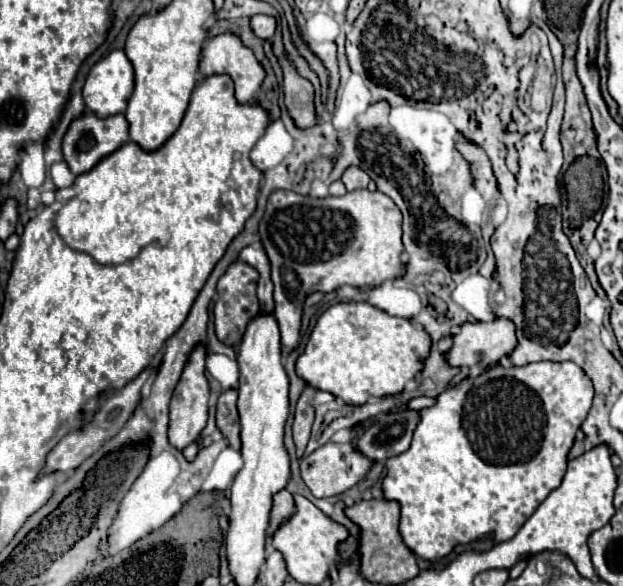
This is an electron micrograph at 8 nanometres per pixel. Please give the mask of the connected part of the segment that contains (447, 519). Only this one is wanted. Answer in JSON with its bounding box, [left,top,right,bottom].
[382,361,594,563]

